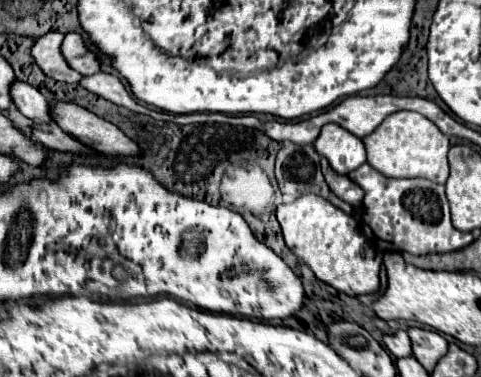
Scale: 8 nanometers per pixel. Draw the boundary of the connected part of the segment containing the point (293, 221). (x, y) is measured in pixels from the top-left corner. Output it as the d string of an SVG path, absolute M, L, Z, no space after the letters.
M301 196L291 204L281 204L277 208L277 220L283 228L283 238L289 250L293 250L321 282L347 296L377 292L382 254L375 251L371 256L363 256L367 238L353 216L345 214L321 196Z

